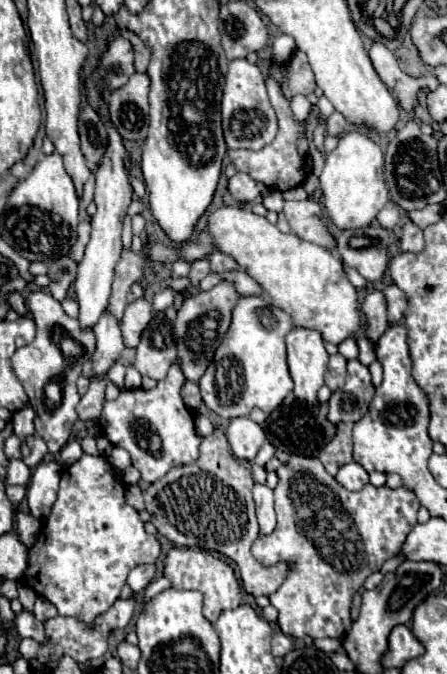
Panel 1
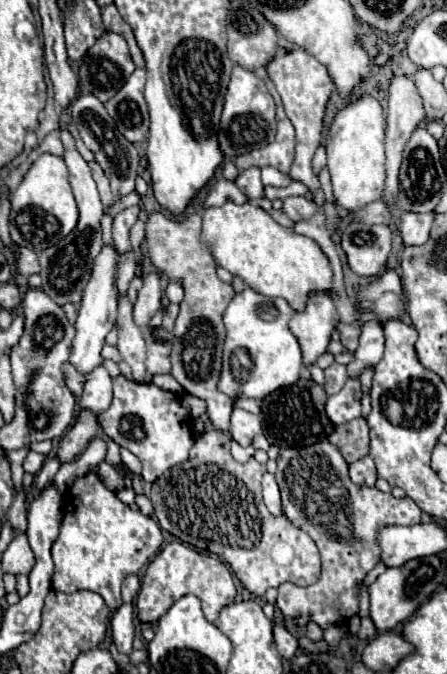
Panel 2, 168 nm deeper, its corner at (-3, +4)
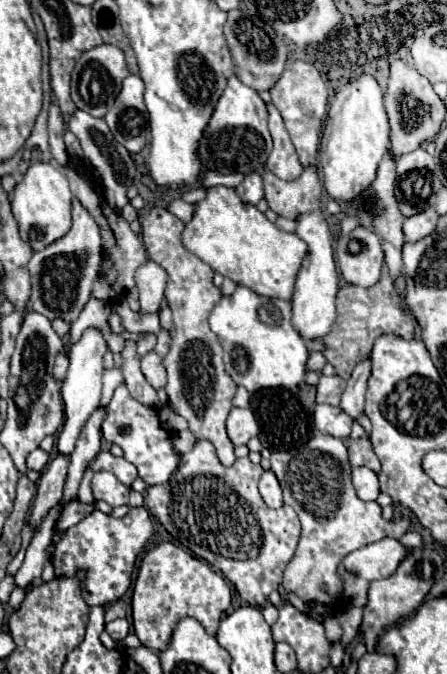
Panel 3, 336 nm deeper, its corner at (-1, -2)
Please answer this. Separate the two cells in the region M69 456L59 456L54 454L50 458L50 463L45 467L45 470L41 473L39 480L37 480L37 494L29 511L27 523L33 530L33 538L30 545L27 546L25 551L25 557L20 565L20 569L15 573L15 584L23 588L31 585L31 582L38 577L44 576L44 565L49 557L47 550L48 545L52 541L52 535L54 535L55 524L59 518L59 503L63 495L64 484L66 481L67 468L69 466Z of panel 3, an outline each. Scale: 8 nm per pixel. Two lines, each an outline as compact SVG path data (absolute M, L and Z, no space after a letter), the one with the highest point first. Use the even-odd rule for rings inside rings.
M54 454L50 458L49 465L45 467L39 480L37 480L37 494L27 518L27 523L34 534L37 533L38 527L40 527L42 520L46 518L48 512L60 503L69 462L69 456Z
M59 505L52 508L42 520L37 533L33 535L32 542L27 546L25 557L20 569L15 573L15 584L23 588L31 585L31 582L38 577L44 576L44 565L49 557L47 550L54 535L55 524L59 518Z

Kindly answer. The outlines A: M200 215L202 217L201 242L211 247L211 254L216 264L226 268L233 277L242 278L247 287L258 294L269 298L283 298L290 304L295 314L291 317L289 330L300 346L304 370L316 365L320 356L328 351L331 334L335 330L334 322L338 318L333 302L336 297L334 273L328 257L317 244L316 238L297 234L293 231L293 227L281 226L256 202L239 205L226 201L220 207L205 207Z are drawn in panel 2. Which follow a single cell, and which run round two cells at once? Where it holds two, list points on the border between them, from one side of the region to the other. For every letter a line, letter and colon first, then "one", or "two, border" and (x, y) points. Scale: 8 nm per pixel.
A: two, border (332, 299), (326, 292), (315, 289), (306, 299), (305, 307), (301, 311), (295, 312)

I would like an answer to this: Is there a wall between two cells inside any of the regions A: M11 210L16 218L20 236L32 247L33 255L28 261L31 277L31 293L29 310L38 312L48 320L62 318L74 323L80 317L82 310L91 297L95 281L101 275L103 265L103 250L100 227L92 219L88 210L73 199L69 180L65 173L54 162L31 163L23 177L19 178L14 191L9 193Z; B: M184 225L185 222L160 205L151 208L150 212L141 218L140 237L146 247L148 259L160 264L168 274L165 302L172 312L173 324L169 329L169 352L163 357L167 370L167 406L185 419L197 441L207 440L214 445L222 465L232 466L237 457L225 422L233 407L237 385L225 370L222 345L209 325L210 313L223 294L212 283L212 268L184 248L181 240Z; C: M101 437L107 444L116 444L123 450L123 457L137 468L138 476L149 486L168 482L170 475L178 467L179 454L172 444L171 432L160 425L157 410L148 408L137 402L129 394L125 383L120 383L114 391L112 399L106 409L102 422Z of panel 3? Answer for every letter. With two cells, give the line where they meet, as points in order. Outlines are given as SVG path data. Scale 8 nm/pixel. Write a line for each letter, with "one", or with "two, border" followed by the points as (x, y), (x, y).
A: two, border (73, 199), (69, 230), (34, 252)
B: one
C: one

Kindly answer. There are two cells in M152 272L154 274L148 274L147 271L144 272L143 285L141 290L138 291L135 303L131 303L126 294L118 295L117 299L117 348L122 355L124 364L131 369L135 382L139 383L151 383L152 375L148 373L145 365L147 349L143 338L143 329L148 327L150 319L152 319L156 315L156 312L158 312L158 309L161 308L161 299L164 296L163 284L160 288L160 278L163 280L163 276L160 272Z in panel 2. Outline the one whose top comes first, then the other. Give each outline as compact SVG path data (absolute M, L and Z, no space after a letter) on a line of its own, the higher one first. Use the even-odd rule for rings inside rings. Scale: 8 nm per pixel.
M152 271L154 274L144 272L143 285L138 291L137 299L133 303L133 320L140 329L145 329L150 323L158 309L161 308L161 299L164 296L163 284L160 288L160 272Z
M126 294L118 295L116 326L118 326L118 351L124 364L131 369L135 382L151 383L152 375L148 373L145 365L147 349L143 329L134 324L133 303Z

